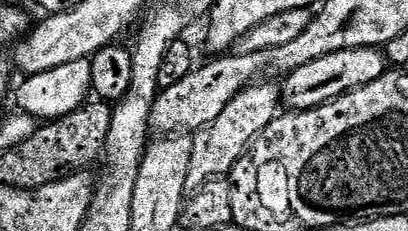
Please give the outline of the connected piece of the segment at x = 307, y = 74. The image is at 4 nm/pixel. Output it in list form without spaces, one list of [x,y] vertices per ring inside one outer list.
[[[367,46],[342,52],[330,52],[330,56],[322,56],[322,60],[310,60],[310,64],[302,64],[302,68],[287,75],[282,84],[282,102],[289,111],[312,110],[351,90],[362,88],[374,80],[378,80],[386,72],[386,54],[383,49]]]

